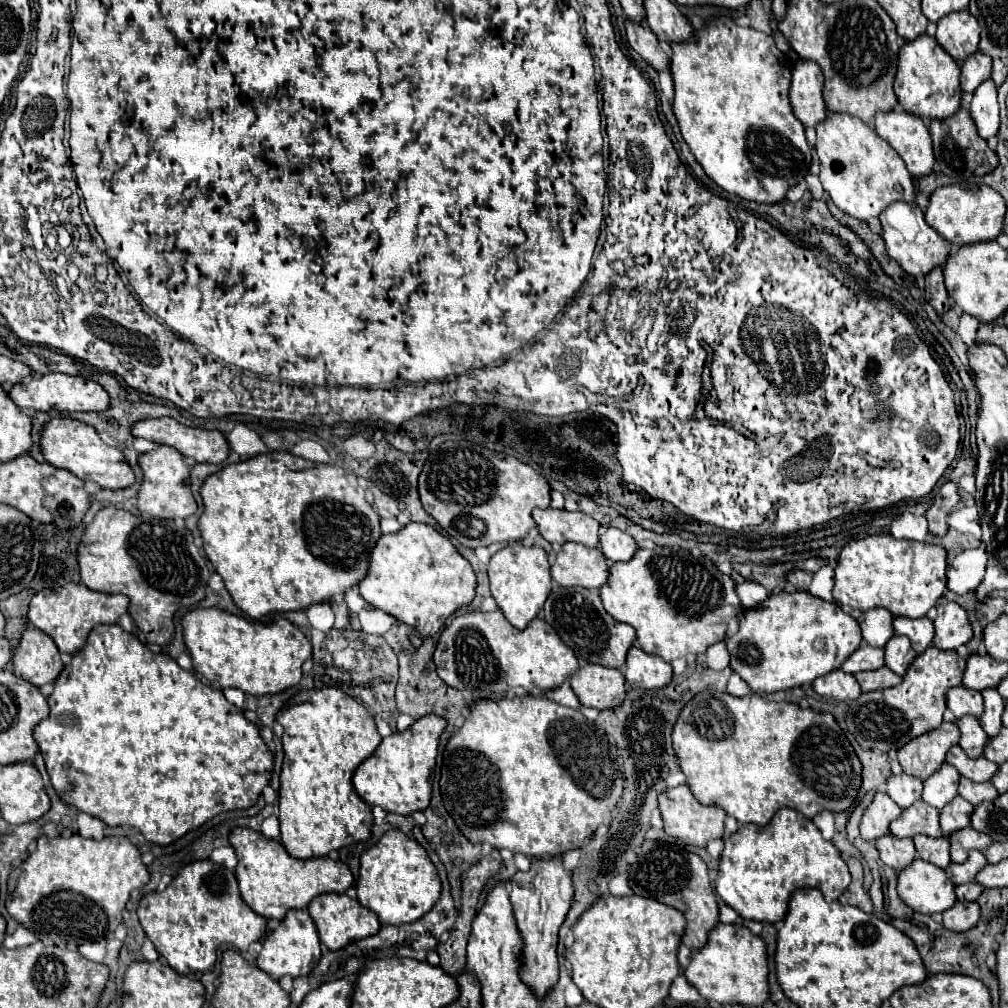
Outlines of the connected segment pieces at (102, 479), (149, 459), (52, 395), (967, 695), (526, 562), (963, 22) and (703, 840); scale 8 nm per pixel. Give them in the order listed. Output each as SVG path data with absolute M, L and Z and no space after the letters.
M55 416L43 426L41 454L47 464L55 468L63 468L81 480L97 482L101 488L111 488L111 490L127 488L135 482L133 470L127 466L123 452L119 448L107 446L103 440L99 440L99 434L91 430L91 426L67 416Z
M159 446L141 454L139 466L143 470L143 482L137 492L137 508L141 514L151 514L155 518L187 518L197 512L197 502L185 482L189 478L189 466L177 450L171 450L171 446Z
M45 374L39 378L31 378L27 382L15 384L9 392L9 398L19 408L31 408L39 412L89 412L89 410L105 410L109 402L109 394L95 382L85 380L81 376L69 376L69 374Z
M955 686L947 690L947 708L955 714L955 718L961 718L963 714L979 716L983 712L981 692L969 690L965 686Z
M519 542L503 546L489 560L489 588L491 594L505 614L505 618L519 630L523 630L543 608L547 594L551 592L551 570L547 552L539 546L519 546Z
M961 10L951 12L937 22L935 38L957 62L961 62L963 58L975 54L979 44L979 32L981 30L975 16L971 16L969 10Z
M687 784L675 786L659 794L659 810L663 818L663 828L669 836L683 840L685 844L691 846L705 846L711 838L721 838L723 836L723 820L725 812L721 806L703 806L695 800Z

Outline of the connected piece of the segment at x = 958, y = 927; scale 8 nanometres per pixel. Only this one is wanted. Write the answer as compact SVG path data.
M955 902L943 914L943 926L953 932L971 930L979 920L979 904L977 902Z

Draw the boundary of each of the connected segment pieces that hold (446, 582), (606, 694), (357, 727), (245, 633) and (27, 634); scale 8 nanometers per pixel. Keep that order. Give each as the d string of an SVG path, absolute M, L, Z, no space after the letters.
M407 524L399 532L385 534L377 540L369 556L369 572L357 586L359 594L373 608L391 614L399 622L415 628L421 636L433 636L443 628L445 620L455 610L471 604L471 600L475 598L475 572L471 564L449 542L449 538L439 534L435 528L431 528L429 524Z
M585 664L571 674L569 684L579 702L597 710L619 706L625 696L625 678L621 670Z
M321 688L321 690L299 690L295 696L301 696L299 704L289 704L281 708L275 720L283 726L283 772L279 788L279 824L281 824L281 844L293 858L315 858L327 856L331 850L355 842L367 842L371 836L373 814L351 784L355 768L373 754L379 746L381 736L375 728L373 716L363 704L347 696L339 688Z
M197 608L181 618L181 626L183 626L183 640L191 654L195 672L219 688L239 688L245 694L253 696L277 694L289 686L295 686L301 680L301 666L305 660L311 658L311 642L307 640L307 636L281 616L275 619L273 624L264 624L229 614L221 608Z
M29 626L21 634L11 664L13 672L25 682L31 682L33 686L53 682L63 670L61 654L55 642L41 630L35 630L33 626Z

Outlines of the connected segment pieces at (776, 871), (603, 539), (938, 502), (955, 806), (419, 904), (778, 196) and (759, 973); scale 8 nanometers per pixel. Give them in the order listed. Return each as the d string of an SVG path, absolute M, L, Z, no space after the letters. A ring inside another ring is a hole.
M779 808L767 826L745 824L735 834L725 836L723 842L725 842L725 848L723 848L721 860L719 860L715 892L727 906L731 906L745 920L777 924L785 918L787 902L797 888L805 888L805 886L815 888L817 886L823 892L825 900L833 902L845 892L845 888L851 882L851 874L849 874L847 864L843 862L839 850L821 836L817 826L809 818L805 818L803 814L799 814L791 808Z
M611 526L601 532L599 548L609 562L627 562L627 558L631 558L631 554L637 550L637 544L627 532L621 532L619 528Z
M945 482L941 486L941 490L937 492L933 504L927 510L927 520L929 520L929 532L943 536L947 532L947 514L957 506L957 502L961 500L959 496L959 488L955 482Z
M955 796L939 814L939 822L941 822L941 830L943 834L951 834L959 828L965 828L969 826L969 816L971 816L971 810L973 806L961 798L961 796Z
M393 828L387 830L379 842L361 854L359 880L355 884L357 900L373 910L381 924L407 924L419 920L439 900L441 882L437 870L427 856L425 848L419 846L411 836Z
M729 16L713 18L711 22L703 24L701 30L695 30L689 40L671 42L669 46L671 46L671 58L669 58L671 60L671 76L673 76L673 90L675 90L675 98L673 98L673 104L671 104L673 114L677 118L683 140L687 142L687 146L693 152L695 160L703 166L705 174L713 182L717 182L723 190L727 190L729 194L735 194L739 198L755 200L755 202L763 202L763 204L781 202L785 198L787 190L791 186L795 186L801 180L801 176L805 176L809 172L809 164L811 164L811 148L809 148L809 144L805 140L803 124L795 118L795 114L791 110L791 104L789 104L789 98L787 98L787 86L791 84L791 64L785 58L785 54L775 46L775 42L773 42L773 38L769 34L753 30L753 28L741 28Z
M717 924L709 932L705 946L691 952L689 966L683 974L705 1000L719 1004L757 1006L769 998L765 942L743 924Z

